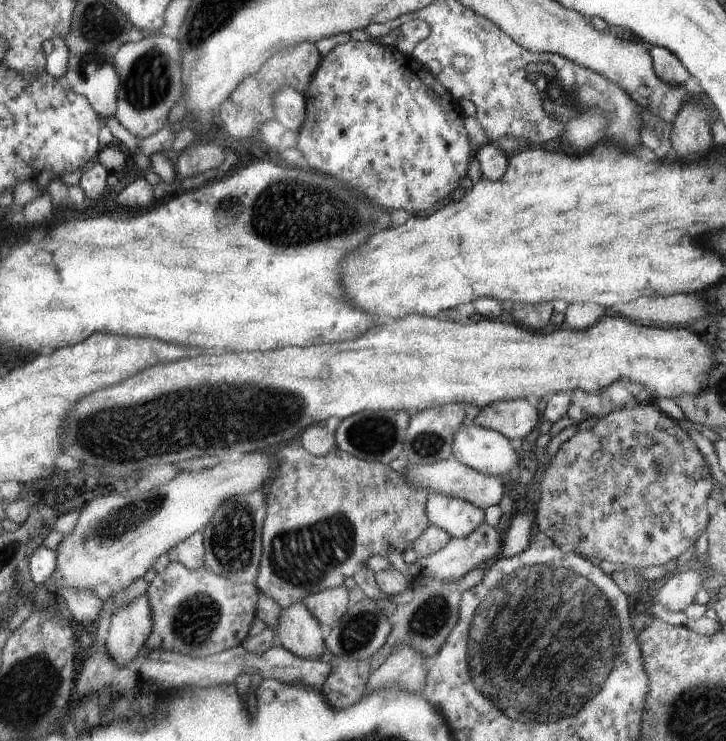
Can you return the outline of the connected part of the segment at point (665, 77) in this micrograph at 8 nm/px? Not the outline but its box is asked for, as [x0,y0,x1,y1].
[648,45,691,86]

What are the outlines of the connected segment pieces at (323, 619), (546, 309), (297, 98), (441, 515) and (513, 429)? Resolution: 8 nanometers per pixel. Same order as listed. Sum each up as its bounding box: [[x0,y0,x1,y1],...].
[[303,586,350,627],[500,302,554,330],[274,86,305,132],[425,492,485,538],[474,400,538,439]]

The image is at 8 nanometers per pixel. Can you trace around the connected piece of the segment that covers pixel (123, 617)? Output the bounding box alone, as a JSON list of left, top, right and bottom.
[106,594,152,668]

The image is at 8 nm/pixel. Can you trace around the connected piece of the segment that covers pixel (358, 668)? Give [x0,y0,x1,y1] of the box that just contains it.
[321,657,371,708]

